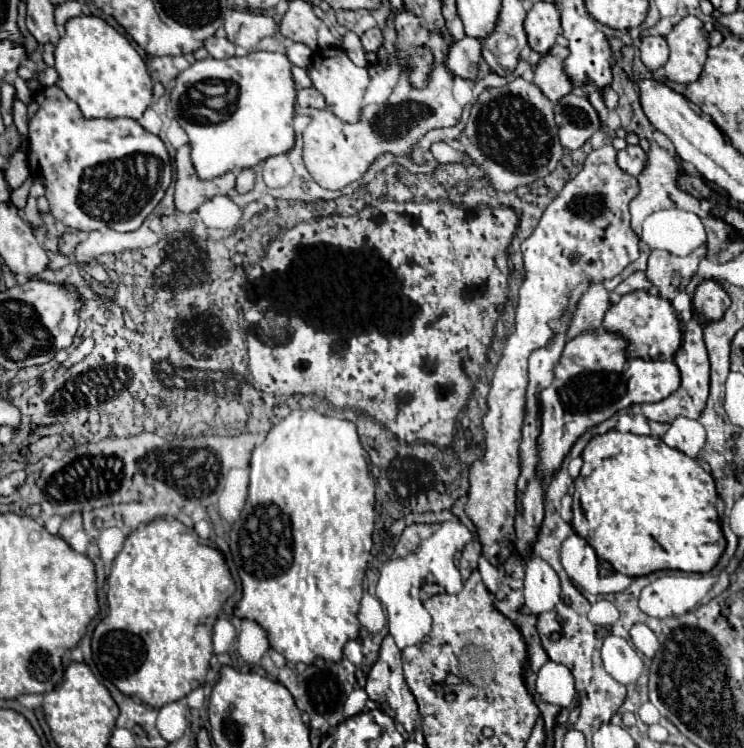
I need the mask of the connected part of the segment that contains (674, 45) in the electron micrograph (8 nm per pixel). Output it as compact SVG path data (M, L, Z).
M685 16L667 36L669 60L665 64L665 76L671 82L691 84L695 82L707 60L707 32L697 16Z

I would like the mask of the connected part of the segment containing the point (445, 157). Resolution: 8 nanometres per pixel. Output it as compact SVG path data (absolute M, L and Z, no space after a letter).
M435 142L435 144L431 146L431 154L435 156L435 160L437 160L439 164L467 164L467 166L475 164L475 162L467 156L467 152L455 150L455 148L451 148L449 144L443 144L443 142Z

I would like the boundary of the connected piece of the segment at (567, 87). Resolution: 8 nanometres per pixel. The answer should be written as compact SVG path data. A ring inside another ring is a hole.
M555 44L549 54L541 56L539 64L533 68L535 78L533 82L541 88L541 92L551 100L557 102L563 96L567 96L573 90L573 80L567 76L563 62L567 58L569 50Z

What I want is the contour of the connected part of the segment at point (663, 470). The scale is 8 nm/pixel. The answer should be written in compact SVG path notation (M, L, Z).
M609 430L607 434L595 436L583 450L581 454L583 458L583 468L581 474L575 480L575 494L573 494L573 530L585 538L593 550L597 552L597 556L605 562L609 562L617 572L625 574L625 576L647 576L651 572L657 570L683 570L683 572L709 572L717 560L721 558L723 550L725 550L725 538L719 526L719 516L717 516L717 492L715 492L715 480L713 476L703 470L703 466L695 460L695 458L687 458L685 454L679 454L679 450L671 450L661 438L653 438L653 436L637 436L637 434L623 434L619 430Z

